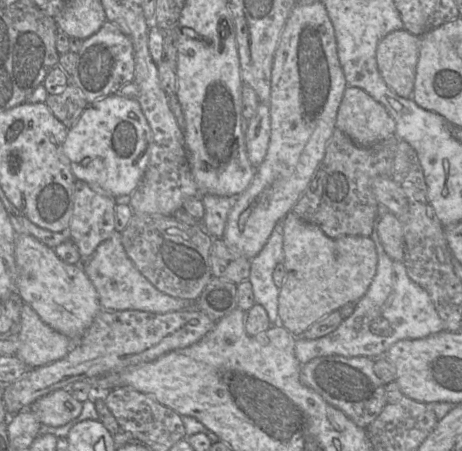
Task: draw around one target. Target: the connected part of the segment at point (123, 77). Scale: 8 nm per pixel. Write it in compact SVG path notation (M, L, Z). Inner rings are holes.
M106 20L98 32L83 41L70 83L76 85L91 104L99 98L118 93L123 85L133 81L134 69L134 50L130 39L118 26Z

